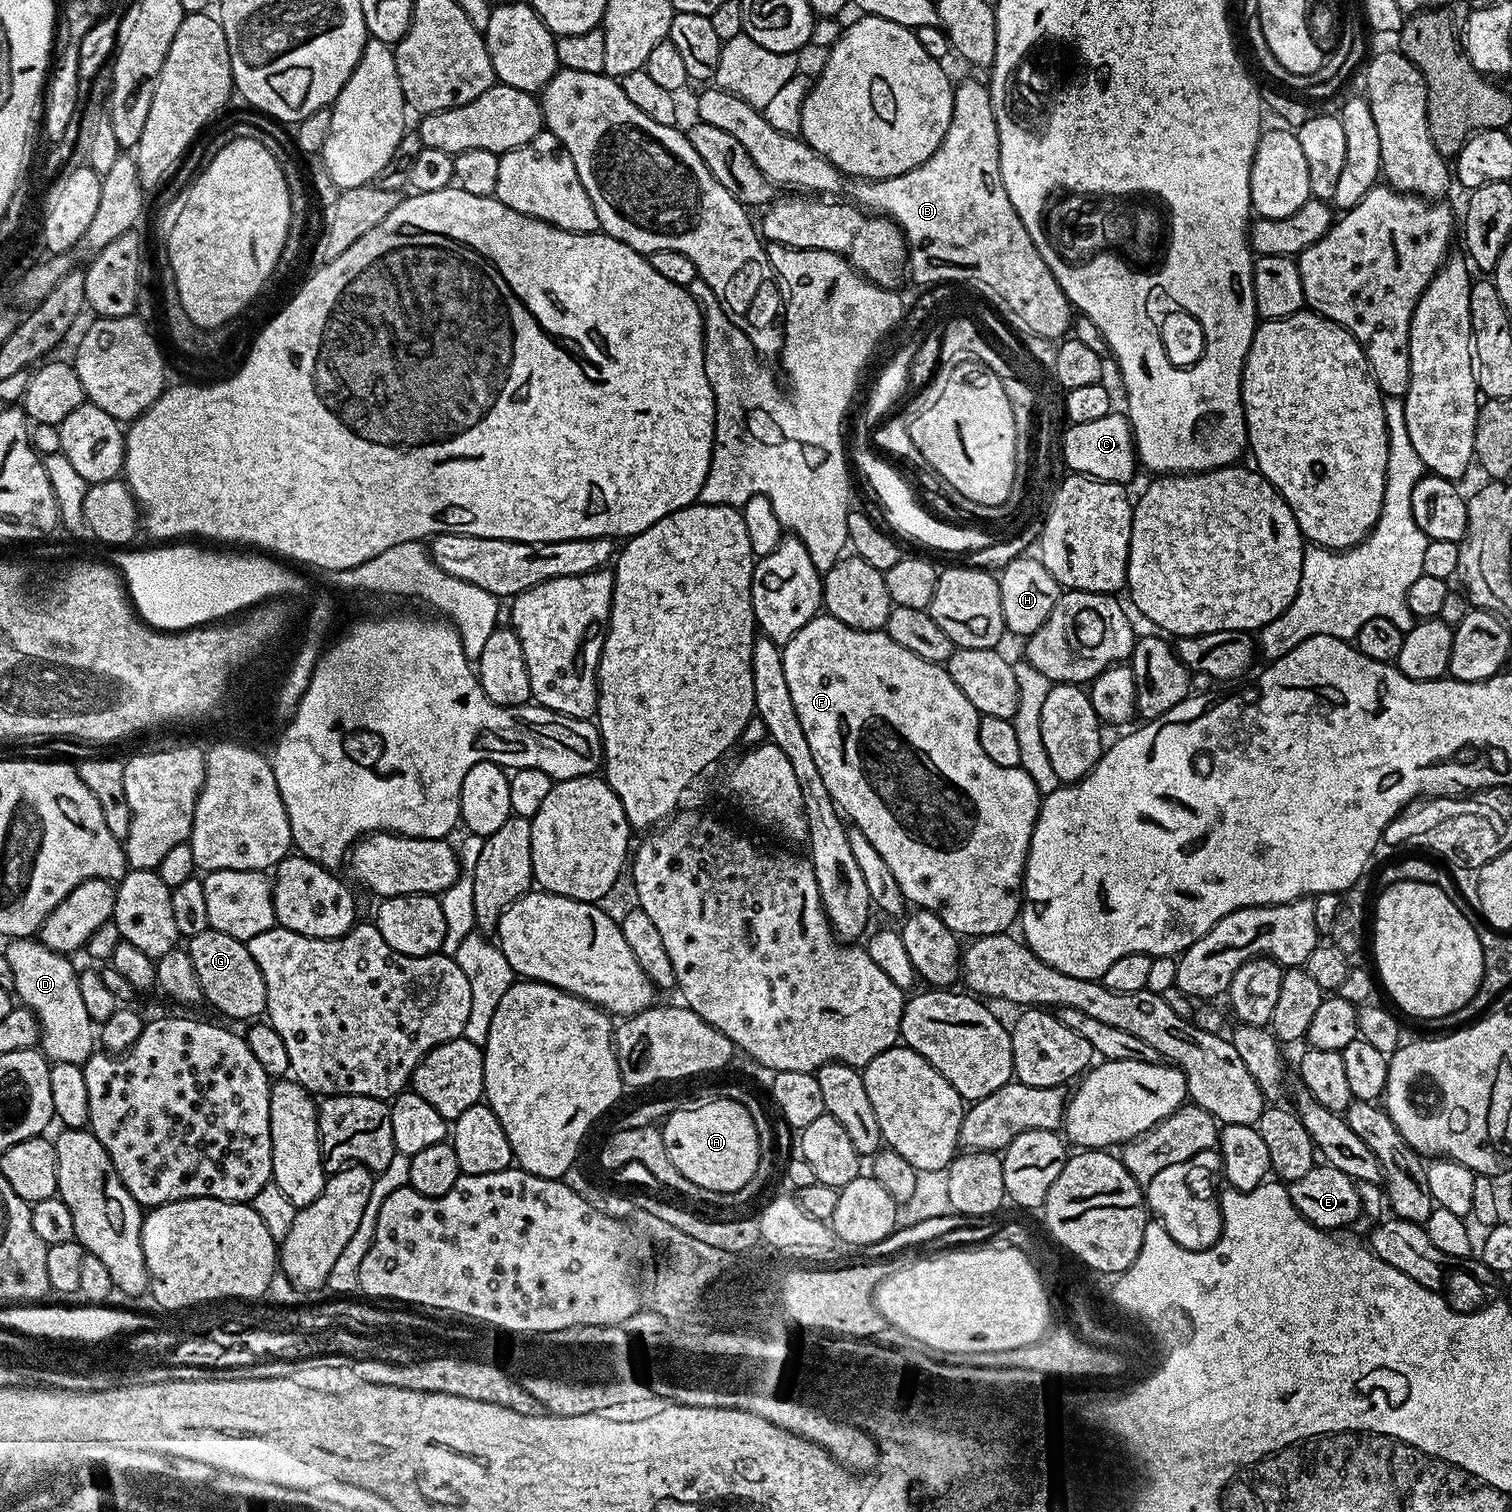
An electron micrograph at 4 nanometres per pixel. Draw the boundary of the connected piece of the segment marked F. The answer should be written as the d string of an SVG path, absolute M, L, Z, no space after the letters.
M818 614L810 622L806 622L806 626L802 626L802 630L798 630L798 634L794 634L794 638L790 638L790 642L783 645L782 651L786 683L790 688L790 695L793 699L794 708L797 711L798 720L802 724L803 733L806 734L806 741L810 744L810 753L814 756L814 763L818 768L818 772L822 774L822 781L825 782L826 788L831 794L832 801L835 802L837 809L870 840L874 849L878 850L879 854L882 854L886 866L890 866L890 871L894 873L894 878L898 878L898 886L902 886L902 894L905 901L916 908L925 908L927 912L938 914L938 918L942 918L942 922L946 922L946 926L950 926L950 930L955 932L957 937L960 938L965 938L964 936L975 938L998 934L999 932L1008 932L1011 929L1011 924L1013 927L1017 923L1022 911L1022 896L1020 891L1024 886L1024 863L1028 857L1028 847L1030 846L1030 838L1034 834L1036 819L1040 813L1042 793L1038 790L1038 786L1035 785L1034 779L1030 778L1030 774L1026 774L1021 767L1003 768L1002 766L998 766L989 758L986 750L982 750L982 742L978 742L980 711L974 706L970 706L970 698L966 698L966 694L962 694L962 690L958 690L958 686L954 686L954 678L950 678L947 667L943 664L926 662L926 658L918 658L918 654L914 654L911 650L906 650L902 646L898 646L898 642L894 642L894 638L890 638L888 633L883 630L878 632L858 630L854 626L846 626L846 622L838 622L838 618L827 614Z

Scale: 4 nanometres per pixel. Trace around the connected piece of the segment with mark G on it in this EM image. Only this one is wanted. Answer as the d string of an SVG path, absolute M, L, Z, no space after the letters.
M209 927L202 934L187 937L186 951L190 954L190 962L194 962L194 974L198 974L207 1003L212 1003L222 1015L232 1020L252 1022L265 1015L266 982L262 970L258 970L258 962L250 958L245 941Z

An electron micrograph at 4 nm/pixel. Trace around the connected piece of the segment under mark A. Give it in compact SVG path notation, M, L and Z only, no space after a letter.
M739 1099L708 1100L697 1108L677 1107L663 1121L662 1131L670 1162L674 1162L678 1174L690 1178L694 1186L715 1192L747 1189L750 1178L754 1178L758 1170L758 1130L754 1130L754 1122Z

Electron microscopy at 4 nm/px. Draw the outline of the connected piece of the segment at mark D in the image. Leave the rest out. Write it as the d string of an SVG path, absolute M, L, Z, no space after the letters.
M12 938L7 944L8 949L3 949L2 955L14 970L12 992L23 1007L34 1013L40 1024L39 1051L52 1064L70 1062L83 1066L92 1057L98 1036L78 990L78 968L68 961L71 959L65 953L51 952L39 939Z

